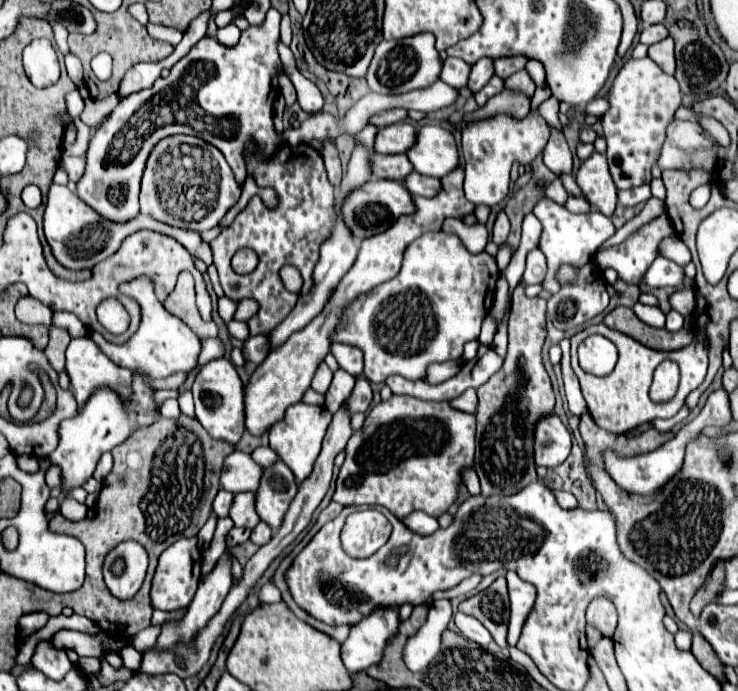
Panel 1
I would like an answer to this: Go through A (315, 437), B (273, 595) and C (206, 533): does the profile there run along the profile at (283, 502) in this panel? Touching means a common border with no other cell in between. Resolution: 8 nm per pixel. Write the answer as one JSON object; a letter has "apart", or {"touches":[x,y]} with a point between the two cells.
{"A":{"touches":[290,470]},"B":"apart","C":"apart"}

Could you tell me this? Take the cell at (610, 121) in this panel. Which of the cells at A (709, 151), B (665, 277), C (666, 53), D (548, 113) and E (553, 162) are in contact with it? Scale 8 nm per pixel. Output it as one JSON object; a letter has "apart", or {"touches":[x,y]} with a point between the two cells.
{"A":{"touches":[664,141]},"B":"apart","C":{"touches":[659,66]},"D":"apart","E":"apart"}

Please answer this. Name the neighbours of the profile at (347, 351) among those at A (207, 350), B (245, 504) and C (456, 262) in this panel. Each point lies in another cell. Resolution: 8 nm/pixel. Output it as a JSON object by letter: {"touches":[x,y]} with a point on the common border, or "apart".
{"A":"apart","B":"apart","C":{"touches":[358,348]}}

